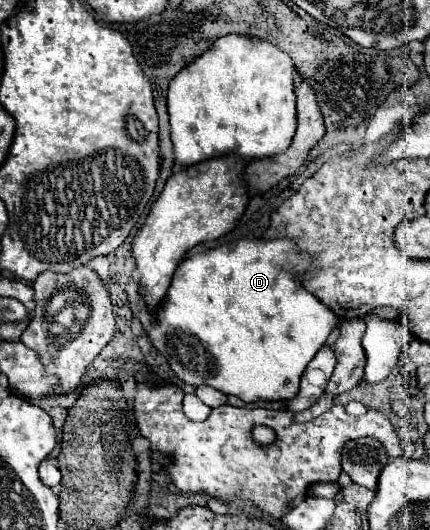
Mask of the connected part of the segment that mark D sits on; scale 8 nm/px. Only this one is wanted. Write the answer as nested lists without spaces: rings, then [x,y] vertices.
[[[243,238],[233,244],[221,244],[213,250],[185,258],[177,266],[171,286],[159,306],[147,310],[145,302],[139,300],[135,316],[141,320],[151,344],[167,358],[173,374],[181,382],[195,388],[207,384],[223,394],[233,394],[243,402],[285,402],[297,396],[303,370],[339,322],[337,316],[301,284],[301,278],[311,264],[311,254],[295,250],[295,244],[289,238]]]

